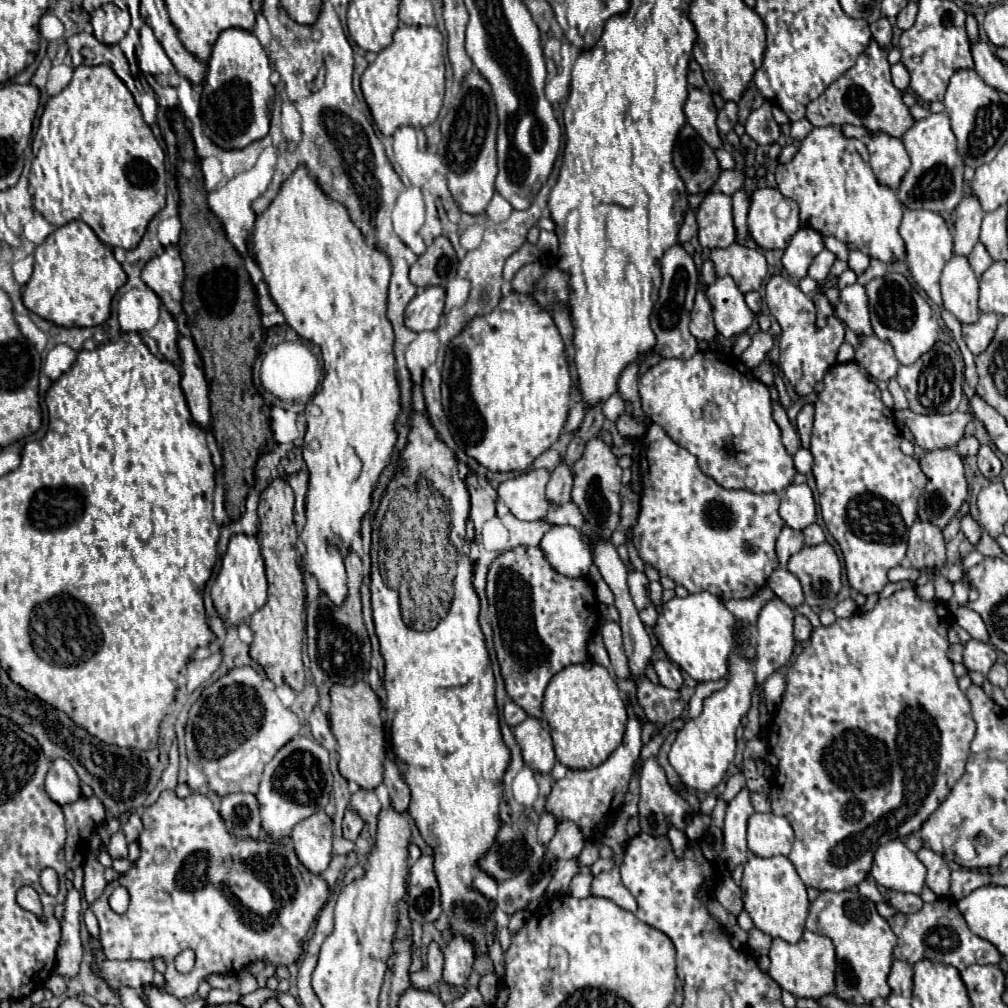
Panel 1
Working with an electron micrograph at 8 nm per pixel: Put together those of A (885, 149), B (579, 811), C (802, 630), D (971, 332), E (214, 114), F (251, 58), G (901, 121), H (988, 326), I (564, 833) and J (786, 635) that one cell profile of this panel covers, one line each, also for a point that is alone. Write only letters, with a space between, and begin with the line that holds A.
A
B
C
D H
E F
G
I
J

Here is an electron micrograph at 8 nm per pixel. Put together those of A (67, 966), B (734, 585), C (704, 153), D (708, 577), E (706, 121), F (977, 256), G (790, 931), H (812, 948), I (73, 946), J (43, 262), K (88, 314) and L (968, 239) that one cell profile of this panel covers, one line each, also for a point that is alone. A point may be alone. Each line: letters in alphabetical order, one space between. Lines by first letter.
A I
B D
C
E
F
G
H
J K
L

